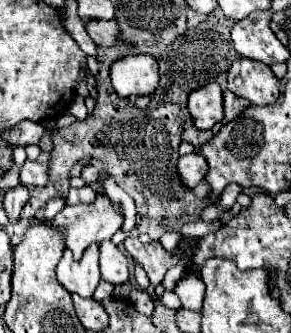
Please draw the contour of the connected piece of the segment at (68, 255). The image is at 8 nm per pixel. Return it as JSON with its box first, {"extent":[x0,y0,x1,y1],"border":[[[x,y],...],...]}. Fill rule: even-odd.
{"extent":[56,243,100,297],"border":[[[92,243],[80,261],[72,257],[72,251],[64,251],[60,263],[56,265],[58,281],[70,291],[78,293],[82,297],[92,297],[94,289],[100,283],[100,271],[98,271],[98,257],[100,249],[96,243]]]}

